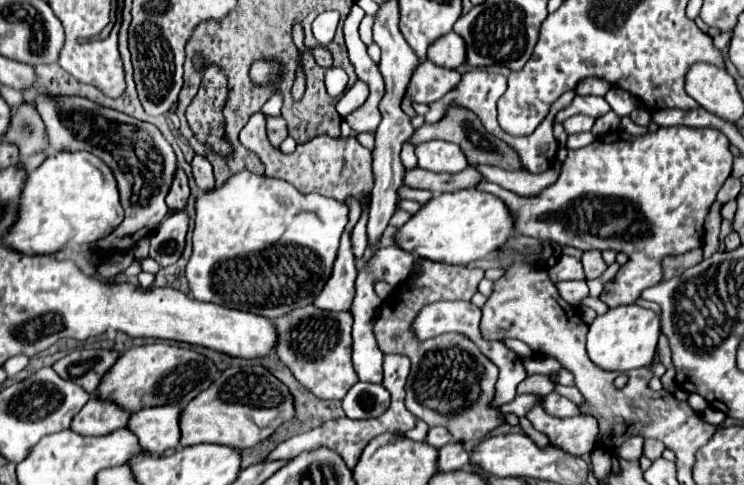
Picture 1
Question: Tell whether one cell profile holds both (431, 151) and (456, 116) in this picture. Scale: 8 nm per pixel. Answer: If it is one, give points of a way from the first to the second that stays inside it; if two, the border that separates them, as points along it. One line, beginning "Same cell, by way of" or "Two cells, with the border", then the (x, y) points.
Two cells, with the border (415, 145), (423, 144), (432, 140), (445, 140), (446, 142), (457, 144), (462, 149), (464, 156), (466, 156), (466, 158), (468, 159), (469, 165)

